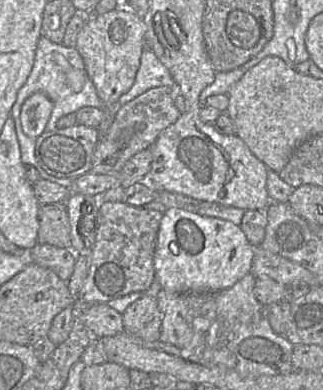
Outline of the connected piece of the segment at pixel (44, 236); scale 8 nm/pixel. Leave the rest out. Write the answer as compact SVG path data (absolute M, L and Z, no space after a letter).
M65 202L40 205L38 219L38 243L71 248L71 225Z

